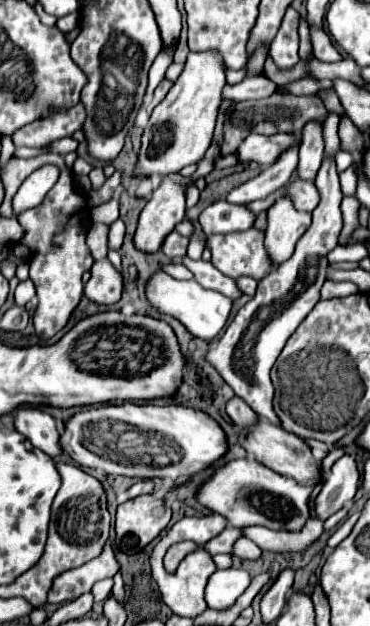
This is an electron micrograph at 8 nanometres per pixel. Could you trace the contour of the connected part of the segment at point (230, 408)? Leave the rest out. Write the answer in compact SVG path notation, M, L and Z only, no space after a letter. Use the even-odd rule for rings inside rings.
M236 396L226 404L226 414L230 416L230 420L236 424L236 428L240 432L250 428L254 424L254 420L258 420L258 416L252 414L252 410L248 408L248 404L244 404L244 400L240 400Z

